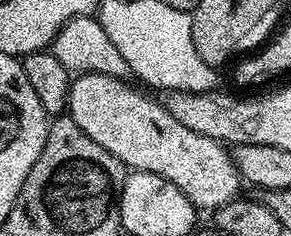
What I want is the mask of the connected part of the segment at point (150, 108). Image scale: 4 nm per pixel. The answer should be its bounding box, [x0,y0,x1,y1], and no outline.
[67,75,241,213]

